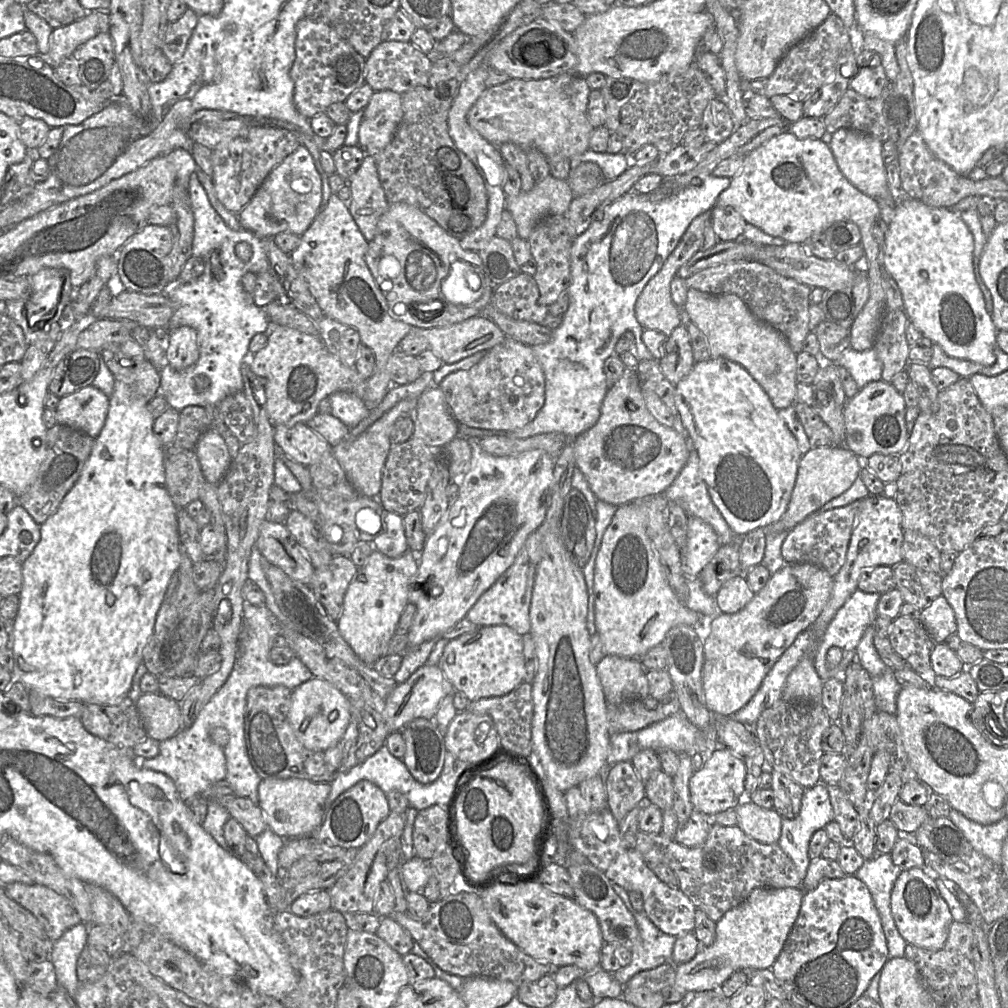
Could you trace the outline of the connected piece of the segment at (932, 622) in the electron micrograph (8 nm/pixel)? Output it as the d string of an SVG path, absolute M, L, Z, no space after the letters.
M943 595L922 610L919 620L936 644L957 632L954 611Z

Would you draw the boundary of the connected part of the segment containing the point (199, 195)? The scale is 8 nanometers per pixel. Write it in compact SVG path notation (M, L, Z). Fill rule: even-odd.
M194 171L189 180L189 197L194 215L194 237L192 243L192 256L200 257L205 263L203 273L190 283L177 281L167 290L166 295L174 305L174 313L167 325L172 331L180 326L192 327L197 332L199 344L199 359L192 366L185 369L175 369L169 364L159 370L161 378L160 391L166 398L169 406L181 411L188 406L200 405L209 412L228 395L243 391L244 383L242 379L242 366L251 354L249 345L252 337L260 332L269 332L271 324L262 308L247 300L242 287L242 277L251 272L260 274L268 272L270 263L263 248L262 238L252 232L240 229L231 230L222 217L211 205L207 193L202 186L197 171ZM237 243L247 243L251 249L251 256L248 261L241 260L236 254ZM206 375L210 385L206 391L197 391L195 376Z

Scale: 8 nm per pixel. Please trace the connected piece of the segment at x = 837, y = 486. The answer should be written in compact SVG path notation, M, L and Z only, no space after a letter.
M845 446L811 448L799 461L795 486L785 514L776 523L765 527L765 534L792 530L828 501L849 489L855 479L860 477L862 467L862 460Z

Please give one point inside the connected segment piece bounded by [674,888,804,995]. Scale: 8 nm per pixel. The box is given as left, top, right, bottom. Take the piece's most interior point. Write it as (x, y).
(751, 935)

